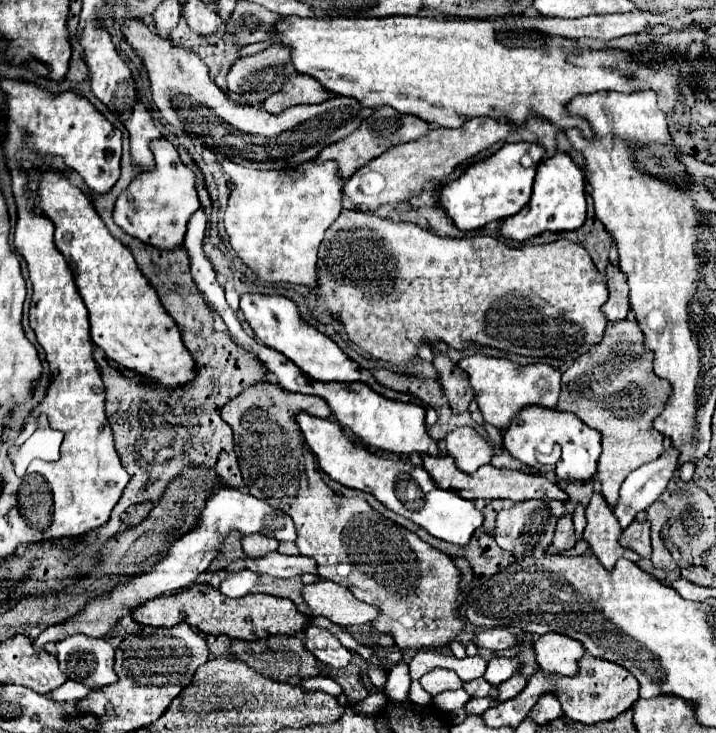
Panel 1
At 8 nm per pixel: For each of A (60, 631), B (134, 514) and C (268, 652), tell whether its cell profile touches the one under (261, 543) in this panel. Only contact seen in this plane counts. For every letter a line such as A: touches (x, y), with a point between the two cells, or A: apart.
A: touches (262, 534)
B: apart
C: apart

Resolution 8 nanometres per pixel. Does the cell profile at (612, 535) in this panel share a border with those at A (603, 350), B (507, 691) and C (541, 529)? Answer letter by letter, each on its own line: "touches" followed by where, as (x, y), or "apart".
A: touches (605, 499)
B: apart
C: apart

